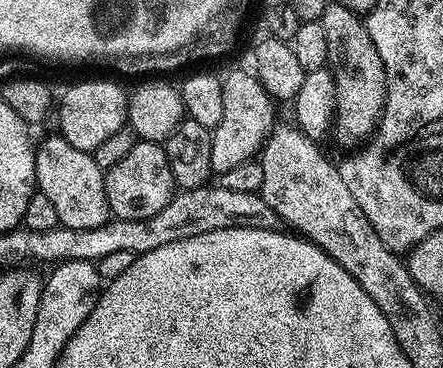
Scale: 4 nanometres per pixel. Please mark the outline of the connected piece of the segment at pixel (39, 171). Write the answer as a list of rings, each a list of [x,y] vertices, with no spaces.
[[[53,133],[34,149],[34,178],[37,190],[52,200],[59,224],[68,229],[96,229],[111,222],[112,216],[108,197],[104,193],[106,176],[96,165],[93,154],[68,145],[61,134]]]

